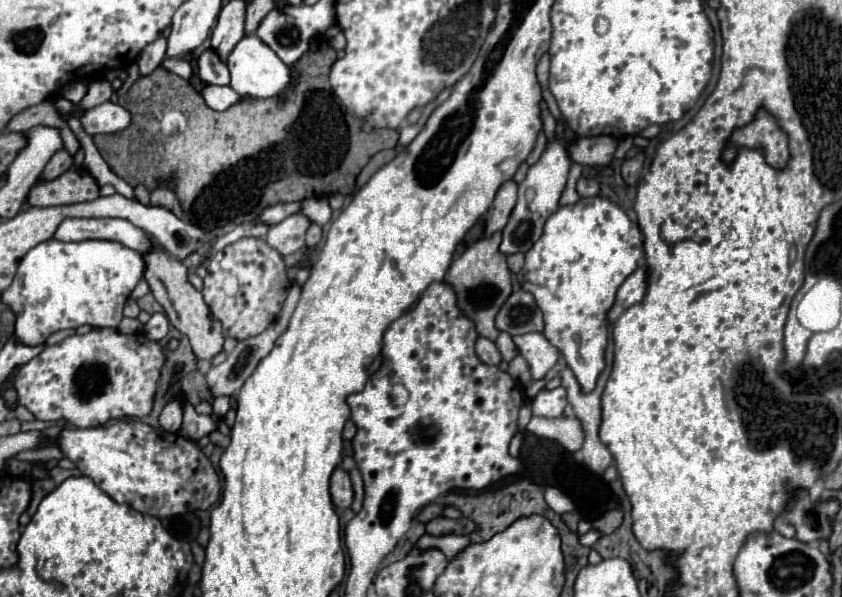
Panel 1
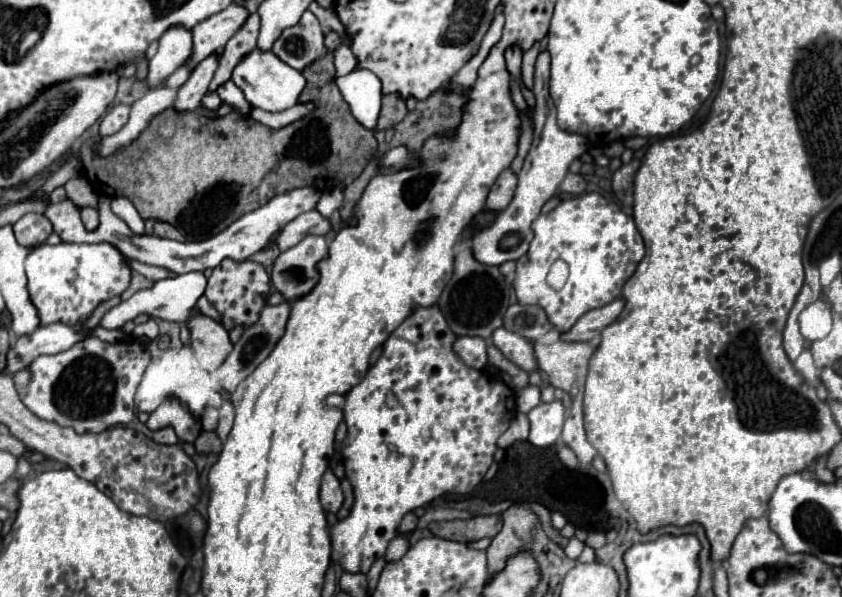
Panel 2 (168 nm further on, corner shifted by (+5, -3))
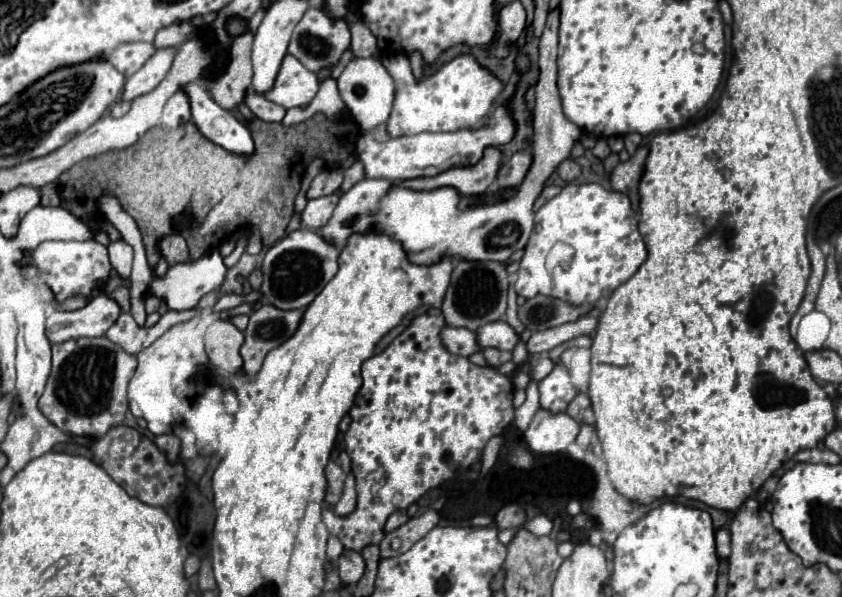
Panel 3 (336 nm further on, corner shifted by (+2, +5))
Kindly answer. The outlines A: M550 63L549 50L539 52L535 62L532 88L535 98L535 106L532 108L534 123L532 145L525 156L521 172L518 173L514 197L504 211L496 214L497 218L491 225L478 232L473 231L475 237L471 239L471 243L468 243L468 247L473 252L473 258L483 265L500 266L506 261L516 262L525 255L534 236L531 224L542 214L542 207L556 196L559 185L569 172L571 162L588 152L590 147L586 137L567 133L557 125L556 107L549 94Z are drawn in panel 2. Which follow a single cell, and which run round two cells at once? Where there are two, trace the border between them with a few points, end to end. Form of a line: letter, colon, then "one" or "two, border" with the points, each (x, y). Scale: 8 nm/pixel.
A: one

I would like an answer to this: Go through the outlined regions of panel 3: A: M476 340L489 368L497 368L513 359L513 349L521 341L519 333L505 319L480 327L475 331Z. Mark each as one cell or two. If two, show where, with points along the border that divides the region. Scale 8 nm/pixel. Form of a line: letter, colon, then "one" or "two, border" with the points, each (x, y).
A: two, border (482, 349), (486, 346), (493, 346), (512, 352)

